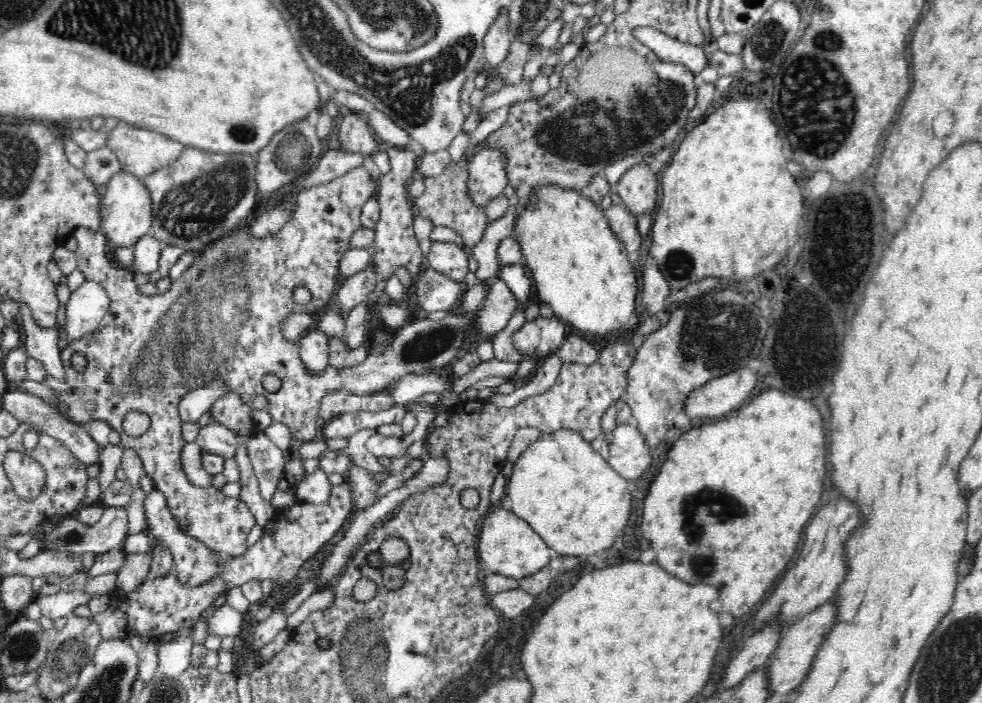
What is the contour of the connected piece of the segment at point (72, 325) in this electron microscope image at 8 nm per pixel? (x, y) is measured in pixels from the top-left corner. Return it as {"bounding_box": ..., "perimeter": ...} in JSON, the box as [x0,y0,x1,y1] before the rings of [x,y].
{"bounding_box":[65,281,108,342],"perimeter":[[[84,281],[71,292],[65,306],[68,342],[79,339],[89,330],[96,328],[108,307],[108,295],[103,286],[97,282]]]}

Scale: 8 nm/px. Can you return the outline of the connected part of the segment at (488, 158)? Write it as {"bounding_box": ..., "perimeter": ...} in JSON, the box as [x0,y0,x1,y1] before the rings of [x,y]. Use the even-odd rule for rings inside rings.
{"bounding_box":[466,149,509,207],"perimeter":[[[490,149],[478,151],[468,169],[466,188],[470,202],[477,207],[486,206],[487,202],[502,195],[504,188],[509,184],[503,169],[503,158]]]}

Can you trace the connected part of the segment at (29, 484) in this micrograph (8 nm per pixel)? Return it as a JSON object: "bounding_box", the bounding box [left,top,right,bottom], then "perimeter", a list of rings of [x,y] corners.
{"bounding_box":[5,451,45,499],"perimeter":[[[17,451],[6,454],[5,471],[18,495],[25,499],[35,497],[45,483],[45,470],[38,461]]]}

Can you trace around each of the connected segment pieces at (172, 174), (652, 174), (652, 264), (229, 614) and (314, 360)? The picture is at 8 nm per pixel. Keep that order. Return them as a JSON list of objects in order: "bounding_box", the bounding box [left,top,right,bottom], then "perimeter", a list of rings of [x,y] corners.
[{"bounding_box":[144,146,257,253],"perimeter":[[[187,146],[174,163],[144,178],[153,202],[150,233],[162,244],[178,245],[186,252],[197,253],[217,238],[249,222],[257,208],[256,175],[255,154],[223,154]]]},{"bounding_box":[615,163,660,215],"perimeter":[[[637,163],[626,170],[615,184],[617,194],[633,215],[655,209],[658,175],[660,172],[655,171],[653,166]]]},{"bounding_box":[640,255,671,315],"perimeter":[[[648,255],[647,262],[642,268],[642,290],[640,300],[646,308],[646,315],[654,315],[663,311],[668,305],[666,298],[671,292],[668,281],[658,268],[656,258]]]},{"bounding_box":[197,605,242,636],"perimeter":[[[208,605],[201,613],[200,618],[197,620],[208,620],[208,634],[216,634],[216,636],[238,636],[240,632],[240,625],[242,614],[230,607],[229,605],[224,605],[218,608],[216,611],[216,606]]]},{"bounding_box":[296,327,328,372],"perimeter":[[[308,327],[296,340],[301,358],[312,372],[321,371],[328,366],[327,335]]]}]

